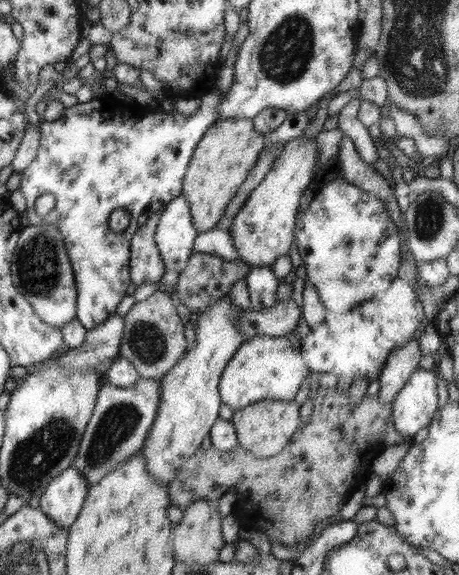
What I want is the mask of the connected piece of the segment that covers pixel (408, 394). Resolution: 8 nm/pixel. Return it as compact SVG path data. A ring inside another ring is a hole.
M419 367L411 373L390 405L396 431L415 436L420 429L429 427L438 410L437 380L434 369L422 370Z

